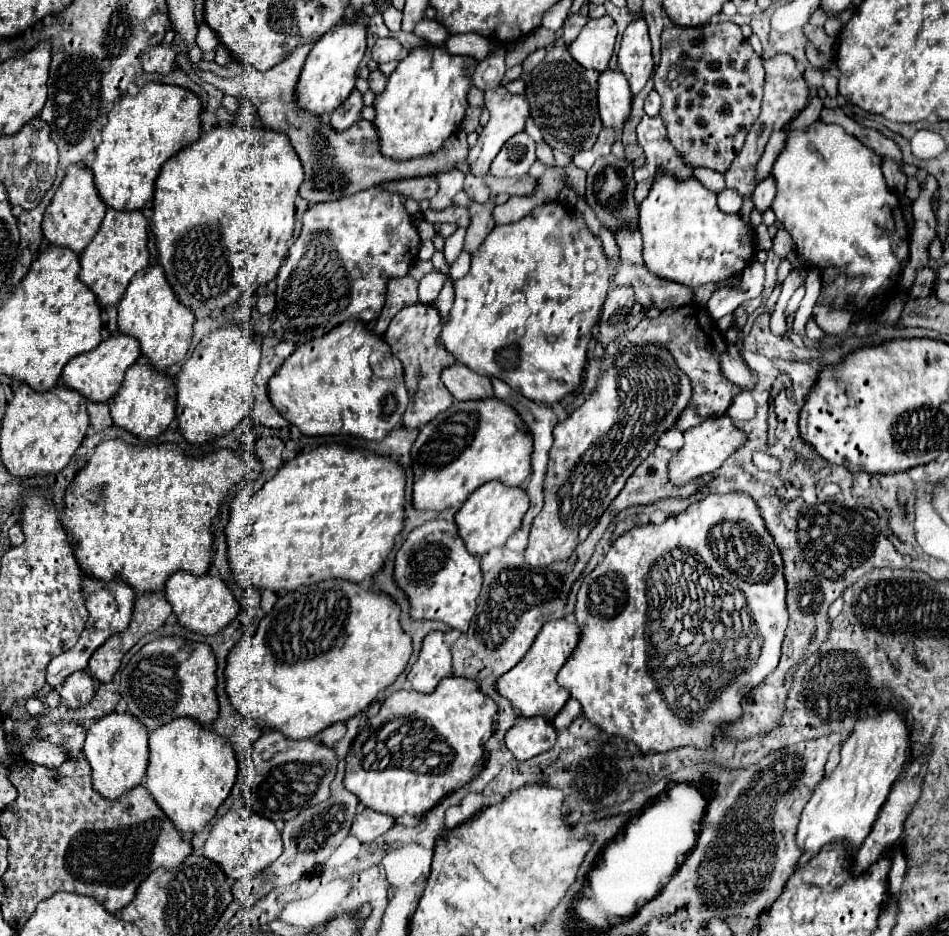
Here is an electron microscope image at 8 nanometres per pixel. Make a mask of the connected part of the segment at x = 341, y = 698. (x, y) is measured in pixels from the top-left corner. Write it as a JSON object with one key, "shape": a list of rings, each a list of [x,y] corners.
{"shape":[[[325,579],[315,585],[281,593],[275,607],[261,619],[257,631],[237,643],[227,655],[227,693],[231,705],[247,719],[265,723],[289,739],[309,739],[337,721],[365,711],[405,669],[413,641],[399,621],[399,605],[387,593],[363,591],[347,579]]]}

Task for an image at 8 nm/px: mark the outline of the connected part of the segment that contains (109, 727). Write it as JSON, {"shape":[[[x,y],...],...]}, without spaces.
{"shape":[[[109,713],[87,729],[83,753],[93,769],[93,785],[99,793],[103,793],[103,797],[117,799],[123,791],[129,791],[143,781],[149,761],[147,739],[149,731],[131,713]]]}

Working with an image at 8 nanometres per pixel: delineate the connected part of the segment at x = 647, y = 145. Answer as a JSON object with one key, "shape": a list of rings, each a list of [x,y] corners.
{"shape":[[[643,117],[639,127],[639,145],[645,151],[645,165],[635,171],[635,181],[647,181],[657,175],[657,169],[677,177],[689,179],[693,175],[693,167],[675,151],[671,141],[667,139],[667,129],[663,119],[657,117]]]}

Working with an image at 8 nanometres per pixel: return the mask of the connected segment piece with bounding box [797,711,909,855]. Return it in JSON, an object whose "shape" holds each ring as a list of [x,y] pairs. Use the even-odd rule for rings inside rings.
{"shape":[[[885,711],[873,719],[867,717],[857,723],[855,731],[841,745],[839,765],[817,785],[801,813],[797,847],[803,855],[817,855],[831,843],[845,843],[849,851],[857,851],[861,847],[893,787],[893,781],[905,767],[907,745],[909,731],[895,711]]]}

